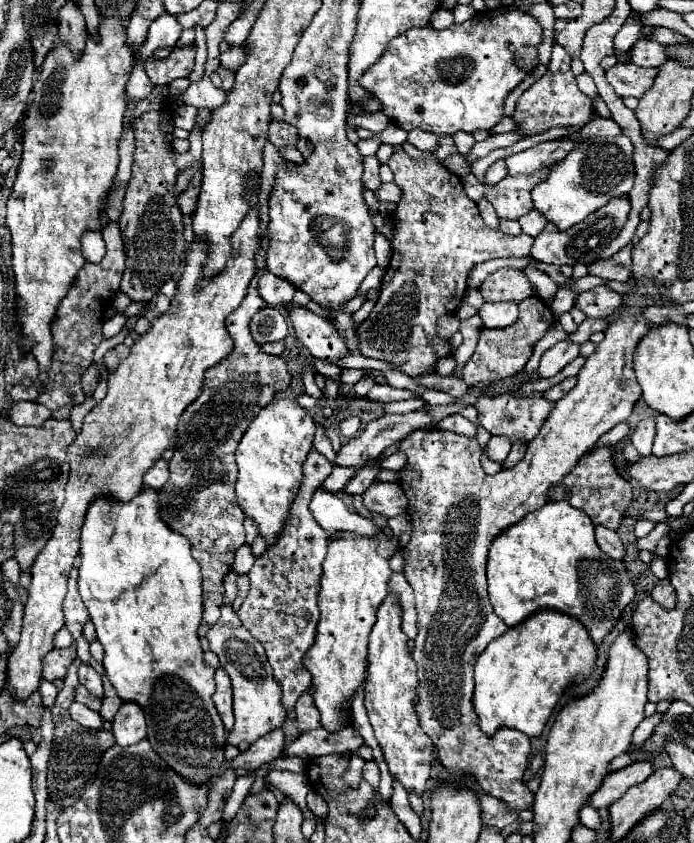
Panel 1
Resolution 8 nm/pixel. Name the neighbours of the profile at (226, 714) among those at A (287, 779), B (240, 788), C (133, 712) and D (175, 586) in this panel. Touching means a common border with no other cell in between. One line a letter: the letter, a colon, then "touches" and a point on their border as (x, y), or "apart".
A: apart
B: apart
C: apart
D: touches (214, 704)

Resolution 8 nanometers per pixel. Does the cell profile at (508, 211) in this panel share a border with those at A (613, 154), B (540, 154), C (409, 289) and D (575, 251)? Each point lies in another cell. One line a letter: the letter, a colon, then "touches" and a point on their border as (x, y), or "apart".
A: touches (535, 185)
B: touches (526, 174)
C: touches (466, 192)
D: apart

